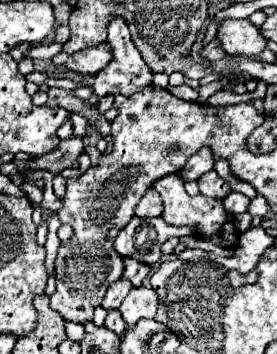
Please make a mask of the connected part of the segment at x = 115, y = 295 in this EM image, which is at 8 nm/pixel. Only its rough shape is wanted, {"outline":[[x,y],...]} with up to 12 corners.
{"outline":[[118,280],[108,288],[102,308],[118,310],[132,284]]}

